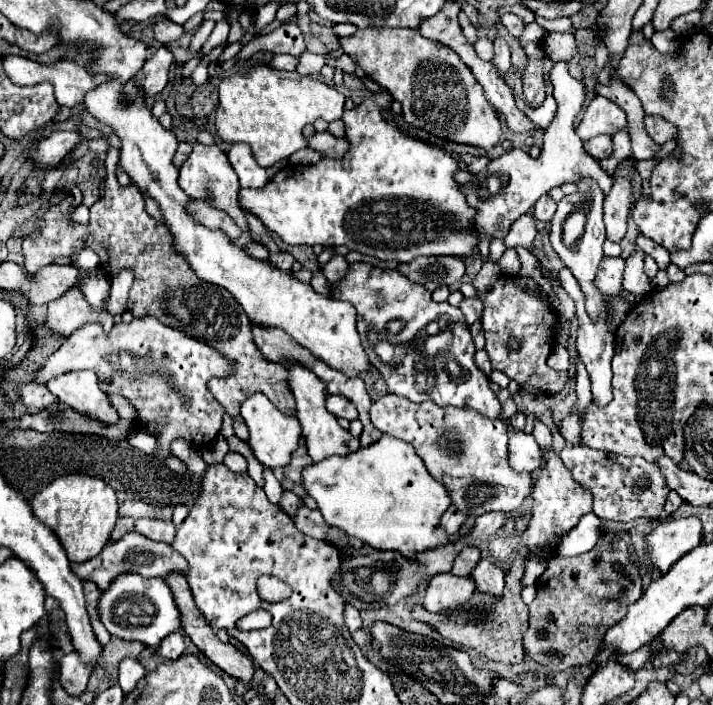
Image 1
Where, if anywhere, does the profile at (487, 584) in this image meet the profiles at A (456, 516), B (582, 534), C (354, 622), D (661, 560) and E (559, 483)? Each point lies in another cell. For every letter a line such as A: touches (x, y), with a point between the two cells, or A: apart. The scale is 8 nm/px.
A: apart
B: apart
C: apart
D: apart
E: touches (495, 561)

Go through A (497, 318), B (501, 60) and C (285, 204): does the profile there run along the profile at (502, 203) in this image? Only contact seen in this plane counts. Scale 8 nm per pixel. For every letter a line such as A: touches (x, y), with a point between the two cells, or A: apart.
A: apart
B: apart
C: touches (474, 208)

